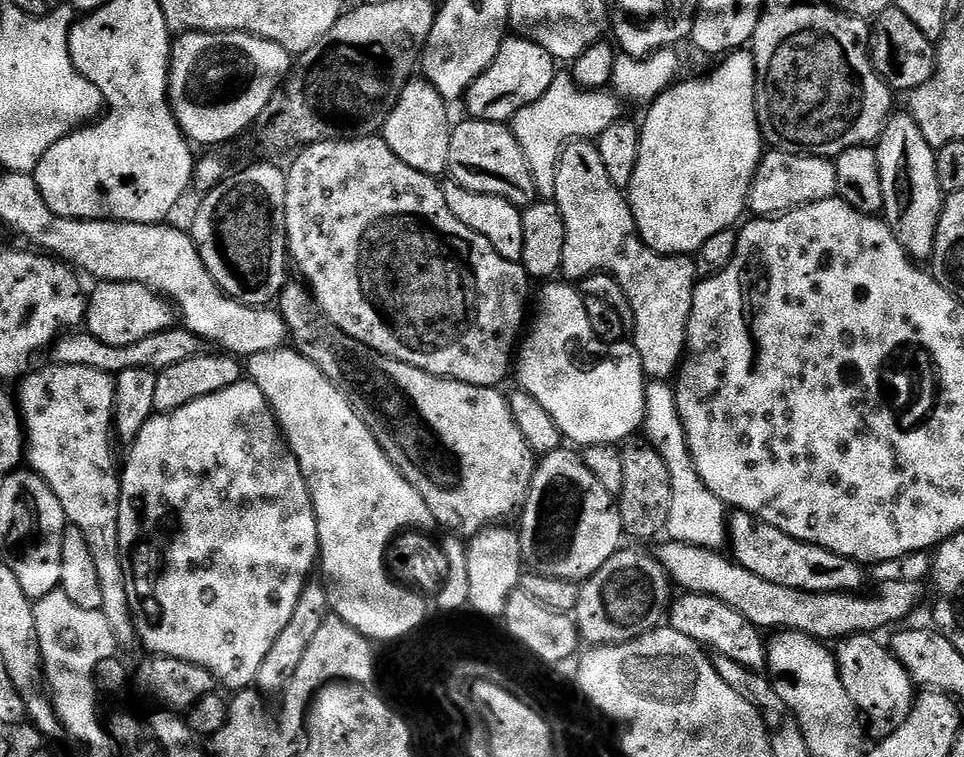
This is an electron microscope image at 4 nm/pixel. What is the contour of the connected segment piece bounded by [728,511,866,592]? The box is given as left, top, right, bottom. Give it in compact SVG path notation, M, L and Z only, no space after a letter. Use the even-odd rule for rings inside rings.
M733 511L728 518L728 544L731 559L741 564L750 574L766 578L778 586L790 586L790 590L803 592L860 592L866 572L860 561L851 560L842 554L834 554L822 546L790 538L774 526L762 522L749 512Z

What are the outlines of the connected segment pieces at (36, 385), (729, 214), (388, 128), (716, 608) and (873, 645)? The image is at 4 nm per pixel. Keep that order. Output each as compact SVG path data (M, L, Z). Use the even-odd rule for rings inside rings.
M53 363L51 365L52 368L40 368L37 367L35 370L29 371L28 375L23 377L19 381L18 387L20 387L20 396L18 395L18 407L22 413L22 419L26 425L26 432L27 435L30 437L31 444L30 444L30 451L27 453L26 460L27 463L30 465L32 463L31 471L35 473L35 475L38 475L42 477L42 479L45 480L45 482L49 485L49 487L52 488L54 494L57 496L59 502L62 504L62 510L65 511L65 514L67 516L67 523L71 525L71 527L74 527L79 530L79 532L82 534L84 538L86 538L86 544L90 546L90 554L94 557L94 566L98 569L98 583L102 586L102 606L100 607L100 611L103 612L104 617L106 618L106 622L110 622L110 628L114 630L114 638L116 639L117 645L121 649L124 648L132 648L137 647L138 644L138 637L136 634L136 619L132 617L132 607L130 606L130 598L128 597L128 591L126 590L126 574L124 573L124 557L120 551L120 535L118 534L118 518L120 517L120 477L122 475L121 469L118 467L118 460L116 464L116 444L112 439L116 436L116 420L118 421L118 413L116 410L116 381L113 379L109 373L103 372L102 370L94 370L90 366L70 366L69 364L58 364Z
M737 50L725 55L720 64L709 76L702 76L698 80L684 80L672 84L660 96L647 105L648 113L640 124L640 149L638 150L638 166L634 170L634 178L626 190L628 205L632 207L634 222L638 226L640 236L661 256L688 256L695 254L708 239L718 234L718 230L739 225L740 215L748 208L748 196L752 193L752 179L760 165L760 157L766 151L766 141L760 134L760 123L756 117L756 63L751 51Z
M413 78L402 90L394 110L382 129L382 138L406 162L406 166L414 166L427 176L443 177L448 172L450 158L450 138L452 137L453 121L448 121L449 105L434 90L432 85L423 78Z
M685 593L681 597L673 601L670 609L668 622L672 628L690 637L701 647L716 651L721 656L734 658L736 662L755 672L761 673L767 669L767 643L761 638L761 631L748 619L738 614L733 607L704 593Z
M861 634L839 641L834 655L836 665L840 667L842 686L846 686L846 694L850 694L857 713L864 715L865 712L876 720L891 712L907 714L914 708L914 685L910 674L902 662L898 662L891 647L887 643L879 644L876 640L879 639L875 635Z

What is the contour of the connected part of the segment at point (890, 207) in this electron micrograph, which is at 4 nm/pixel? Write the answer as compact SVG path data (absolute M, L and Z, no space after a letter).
M904 110L899 112L888 117L888 125L875 145L878 170L882 170L882 216L894 238L898 238L902 250L906 250L906 254L917 262L928 262L932 259L934 238L946 194L938 186L936 149L927 144L911 114Z

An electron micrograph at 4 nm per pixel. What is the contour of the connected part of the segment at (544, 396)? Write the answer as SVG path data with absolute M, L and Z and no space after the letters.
M548 282L543 285L544 293L540 296L540 309L536 312L536 321L531 321L530 327L527 329L526 335L523 337L522 343L518 348L518 355L514 360L515 375L520 375L519 387L523 391L529 392L540 405L550 413L554 418L554 422L561 430L565 437L568 436L573 440L571 443L584 444L583 446L616 446L619 440L624 440L627 436L632 436L635 432L639 433L644 426L644 415L648 409L648 390L649 385L644 384L646 381L646 373L642 366L642 358L638 354L635 343L621 342L619 344L605 344L604 341L597 338L594 330L590 326L590 318L586 314L586 306L582 302L579 291L571 283L568 282Z

